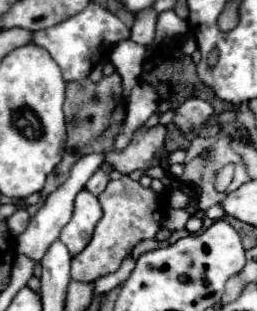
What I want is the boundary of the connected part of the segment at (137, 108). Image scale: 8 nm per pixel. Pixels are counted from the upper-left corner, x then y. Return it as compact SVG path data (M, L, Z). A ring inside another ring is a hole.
M135 85L127 105L127 119L121 133L113 139L111 151L121 151L131 141L135 129L139 129L157 109L157 93L149 85Z

